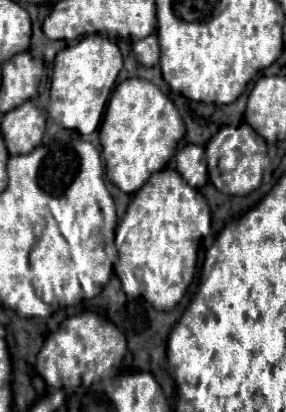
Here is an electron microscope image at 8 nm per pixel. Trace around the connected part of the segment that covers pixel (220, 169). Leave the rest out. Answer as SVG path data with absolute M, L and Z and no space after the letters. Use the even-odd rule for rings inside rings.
M242 123L237 127L224 125L212 137L205 147L205 157L208 165L209 180L226 195L248 195L262 181L264 165L269 160L266 141Z

